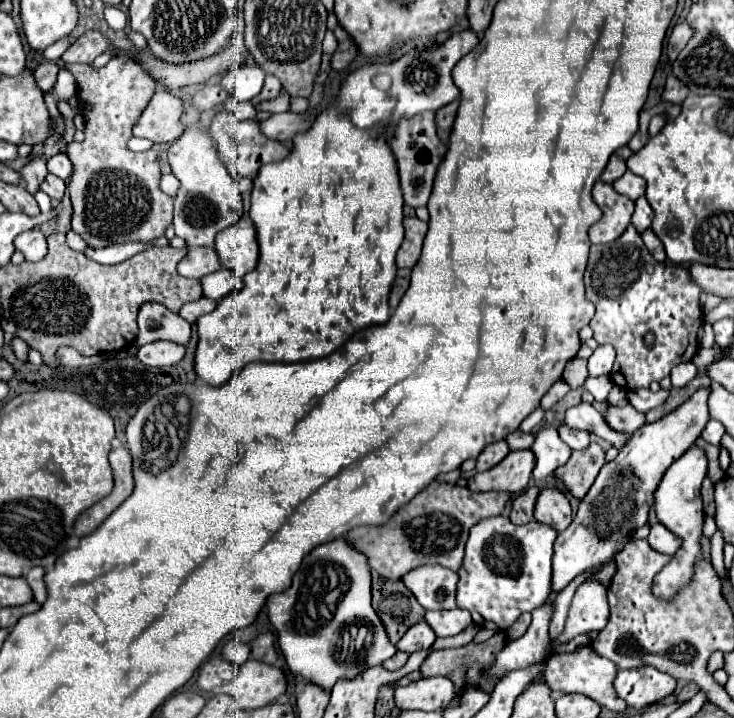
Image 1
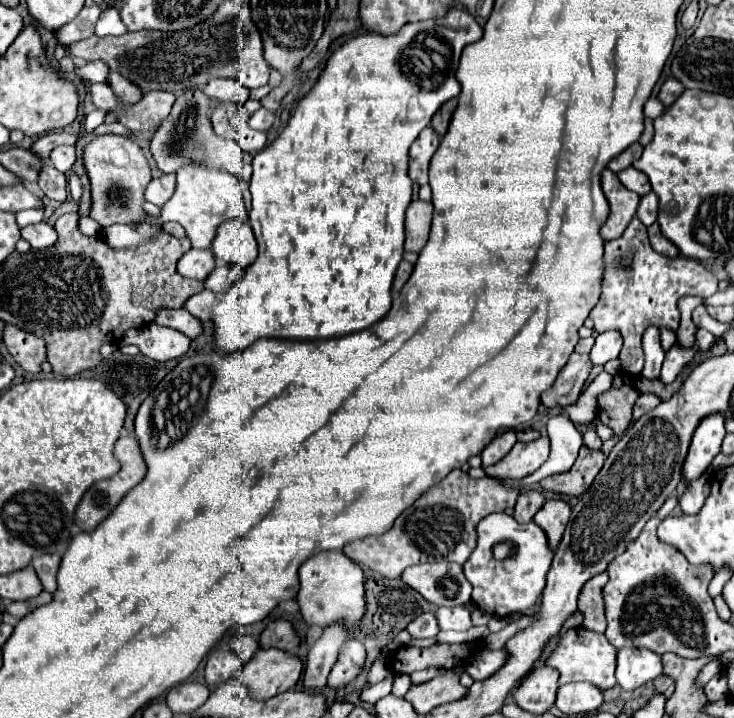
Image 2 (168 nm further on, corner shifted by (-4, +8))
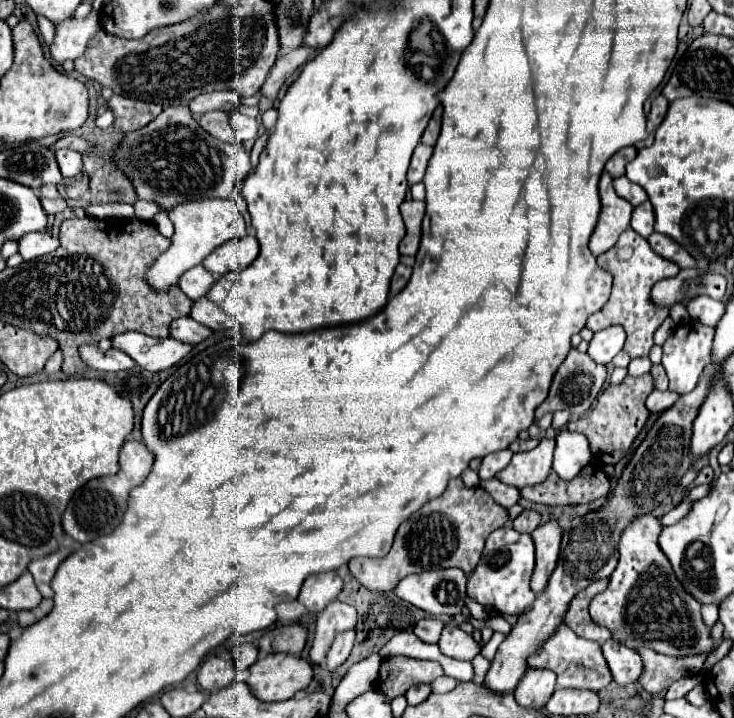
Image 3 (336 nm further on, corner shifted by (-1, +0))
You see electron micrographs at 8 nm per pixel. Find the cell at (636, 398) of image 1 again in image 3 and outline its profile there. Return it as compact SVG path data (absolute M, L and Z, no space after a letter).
M687 320L677 324L675 332L663 344L663 366L669 376L669 390L677 394L689 394L697 382L705 366L709 364L709 352L713 342L713 328L705 324L697 324L697 320Z

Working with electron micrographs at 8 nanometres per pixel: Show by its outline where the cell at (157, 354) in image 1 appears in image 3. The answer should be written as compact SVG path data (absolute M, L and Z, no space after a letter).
M121 332L113 338L113 346L127 352L149 372L161 372L175 366L191 350L191 344L173 338L151 338L141 332Z

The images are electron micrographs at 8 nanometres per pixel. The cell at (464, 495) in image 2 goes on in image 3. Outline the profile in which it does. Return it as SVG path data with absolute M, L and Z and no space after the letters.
M453 478L441 496L433 498L409 520L405 520L405 524L401 524L393 548L385 558L353 558L349 562L349 570L367 590L377 592L389 592L405 576L419 574L425 570L455 566L463 568L465 574L471 574L481 560L489 534L497 528L503 528L507 522L507 510L499 506L483 488L467 488L461 478Z

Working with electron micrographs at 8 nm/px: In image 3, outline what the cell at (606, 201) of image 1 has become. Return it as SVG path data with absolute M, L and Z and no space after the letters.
M603 172L601 182L599 182L601 214L599 214L597 226L591 234L591 240L589 240L589 250L595 256L607 252L609 248L613 248L617 244L621 232L625 232L629 228L629 220L631 220L631 212L633 212L633 206L615 194L611 182L613 182L613 178L609 176L609 172Z

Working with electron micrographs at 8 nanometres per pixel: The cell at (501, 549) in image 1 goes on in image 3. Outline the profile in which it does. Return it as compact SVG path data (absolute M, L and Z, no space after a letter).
M503 526L501 530L489 536L481 562L475 568L475 572L469 576L467 594L483 606L485 604L493 606L501 614L521 614L535 600L535 594L529 588L529 578L533 574L533 568L535 568L535 546L531 536L521 534L511 526L507 528Z

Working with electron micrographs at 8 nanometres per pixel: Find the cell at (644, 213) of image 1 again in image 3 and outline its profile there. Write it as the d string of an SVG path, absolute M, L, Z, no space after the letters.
M643 202L641 206L637 206L637 208L633 210L631 228L633 228L635 232L639 232L643 238L649 238L649 234L653 232L653 224L655 224L655 214L653 214L651 202Z

